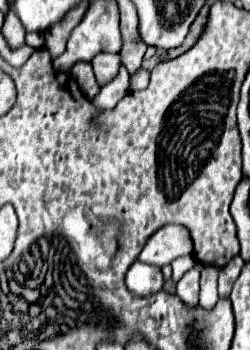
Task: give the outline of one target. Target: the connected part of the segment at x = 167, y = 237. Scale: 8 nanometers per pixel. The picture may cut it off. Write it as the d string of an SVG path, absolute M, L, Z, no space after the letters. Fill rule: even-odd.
M166 225L158 229L156 235L150 237L150 241L144 245L138 261L150 263L150 265L166 265L182 255L192 253L192 239L188 229L180 225Z

